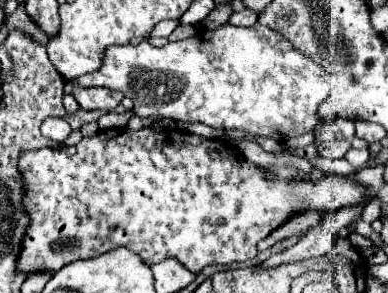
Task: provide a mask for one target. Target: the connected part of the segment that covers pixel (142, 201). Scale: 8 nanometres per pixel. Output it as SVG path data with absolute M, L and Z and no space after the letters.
M113 128L113 130L99 130L93 138L83 138L79 144L75 146L65 146L65 148L45 148L45 150L33 150L31 154L21 154L21 174L25 178L25 190L27 190L27 198L25 198L25 210L29 210L29 218L31 218L31 226L29 226L29 234L25 236L25 250L21 252L21 272L29 274L29 272L37 272L37 270L49 270L49 272L57 272L59 268L63 268L65 264L79 260L79 258L91 258L93 254L103 254L109 252L117 246L125 246L131 252L135 252L147 266L157 264L165 258L177 258L179 262L183 262L183 266L187 270L191 270L193 274L197 274L201 268L209 266L209 264L229 264L229 262L245 262L257 256L257 242L263 240L271 230L275 230L277 226L281 226L291 214L299 212L299 210L319 210L321 214L339 210L341 206L349 206L353 202L361 202L363 194L361 194L361 186L353 184L353 180L345 180L337 174L327 174L321 182L313 182L313 180L295 180L295 182L281 182L281 180L267 180L263 178L261 166L255 166L253 162L249 162L231 142L227 140L219 140L219 138L203 138L203 136L195 136L189 132L179 132L179 130L163 130L159 134L155 134L151 128L143 128L139 132L131 132L127 128Z

